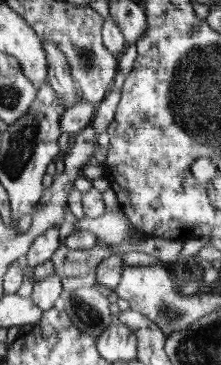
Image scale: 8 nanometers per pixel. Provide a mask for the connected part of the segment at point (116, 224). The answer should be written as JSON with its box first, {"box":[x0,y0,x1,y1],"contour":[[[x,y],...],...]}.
{"box":[74,211,138,246],"contour":[[[106,211],[97,219],[77,218],[74,231],[90,231],[95,234],[95,238],[105,241],[107,246],[118,245],[121,242],[137,244],[138,242],[131,238],[129,222],[121,211],[118,213]]]}

